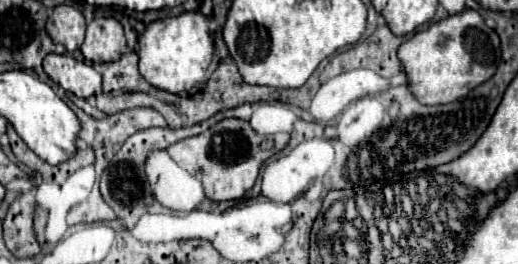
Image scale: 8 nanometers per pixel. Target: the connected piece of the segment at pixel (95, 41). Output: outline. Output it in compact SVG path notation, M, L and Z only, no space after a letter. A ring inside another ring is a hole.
M113 17L93 19L87 25L87 37L81 45L81 53L91 63L117 61L125 49L123 27Z

